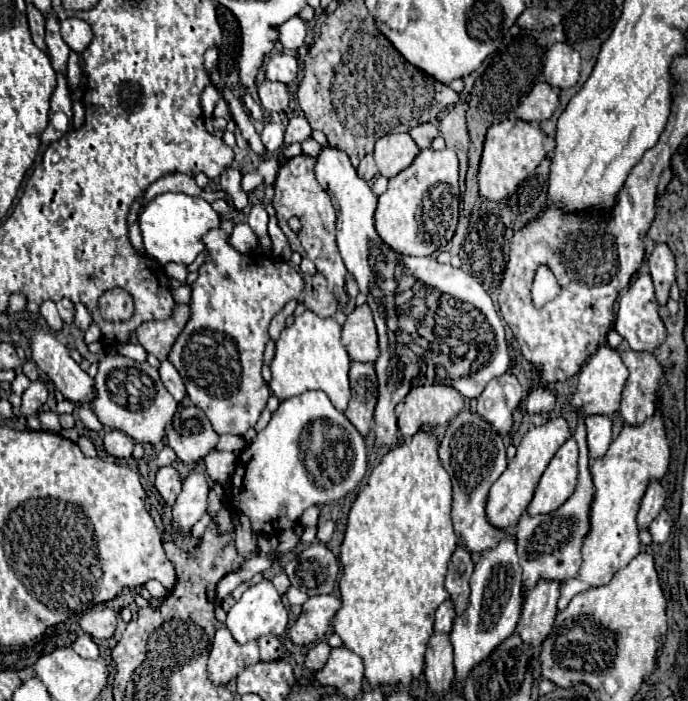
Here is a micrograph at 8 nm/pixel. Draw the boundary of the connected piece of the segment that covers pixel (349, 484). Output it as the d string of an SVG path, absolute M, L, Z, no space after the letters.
M304 392L300 396L280 402L280 408L272 414L268 426L258 432L258 436L250 442L248 450L242 450L242 454L238 456L236 470L230 478L230 506L240 514L248 516L256 534L278 536L286 528L296 526L306 508L324 506L344 498L360 484L366 474L366 468L368 456L364 438L350 424L344 412L338 412L324 392Z

